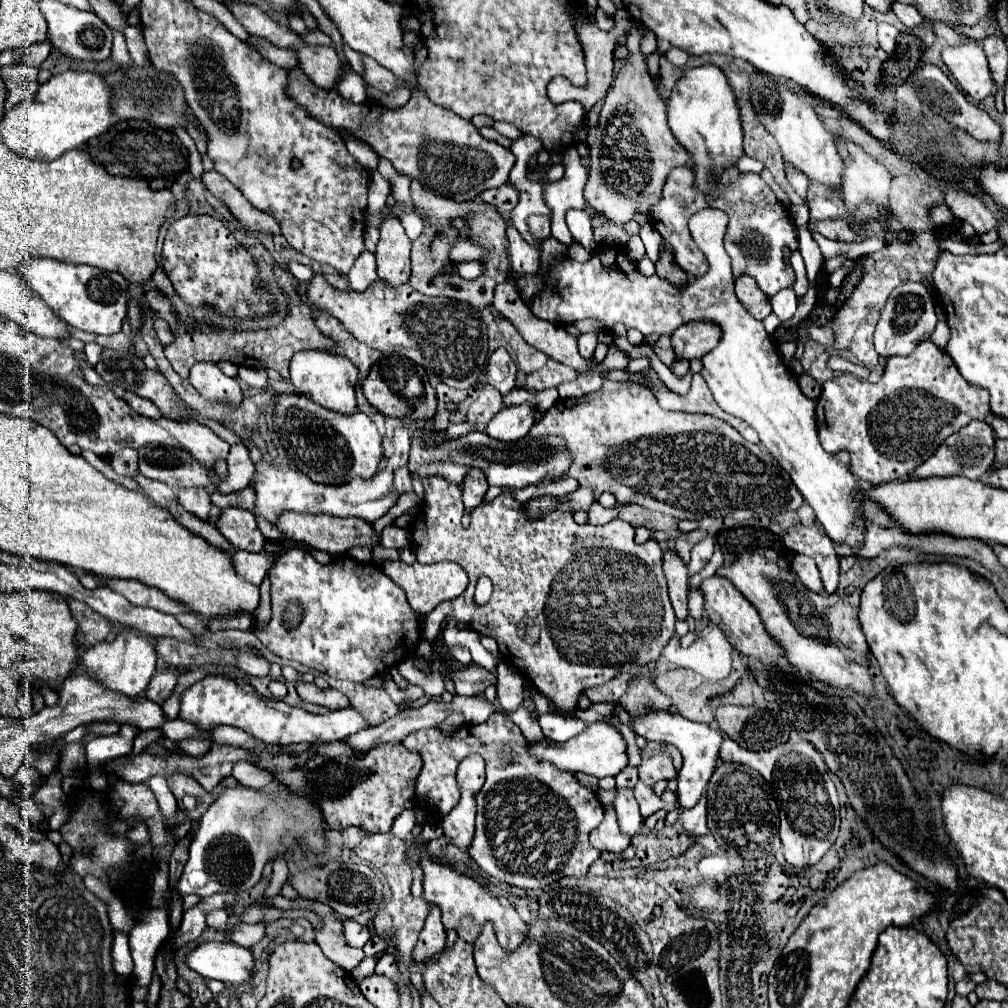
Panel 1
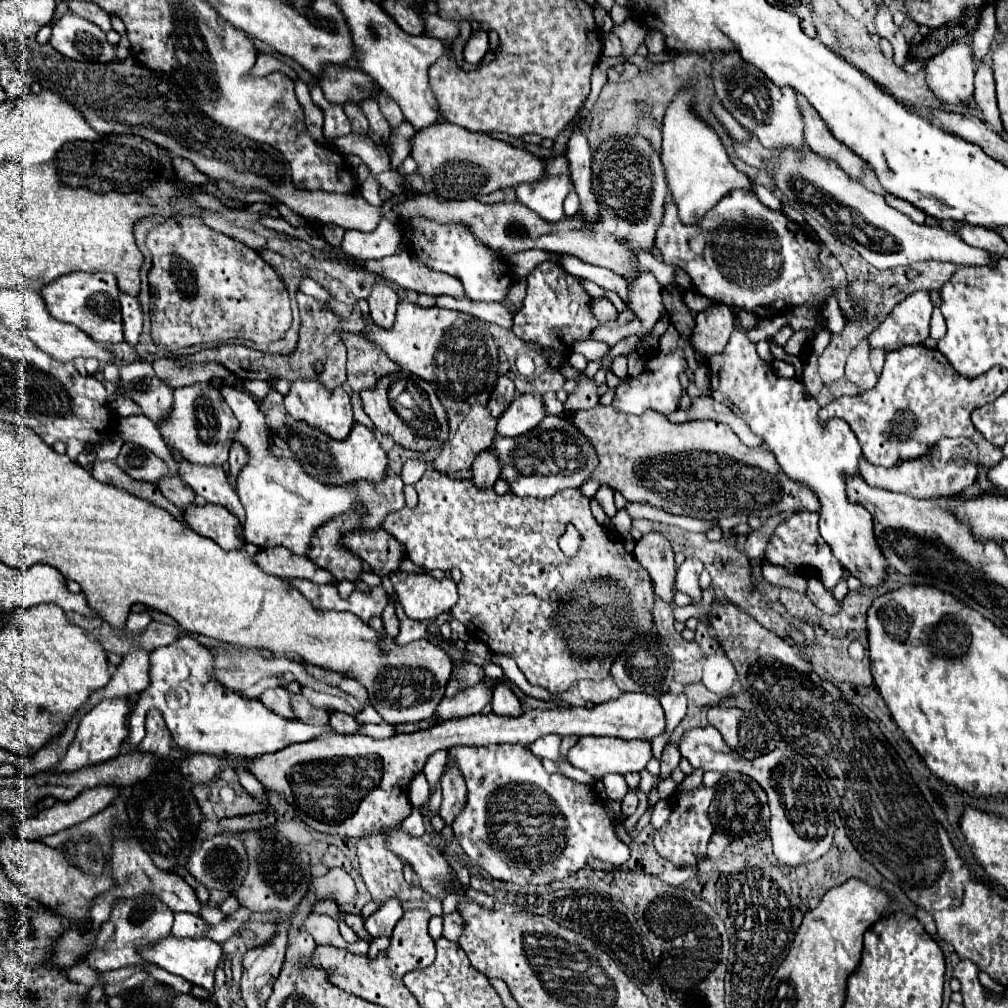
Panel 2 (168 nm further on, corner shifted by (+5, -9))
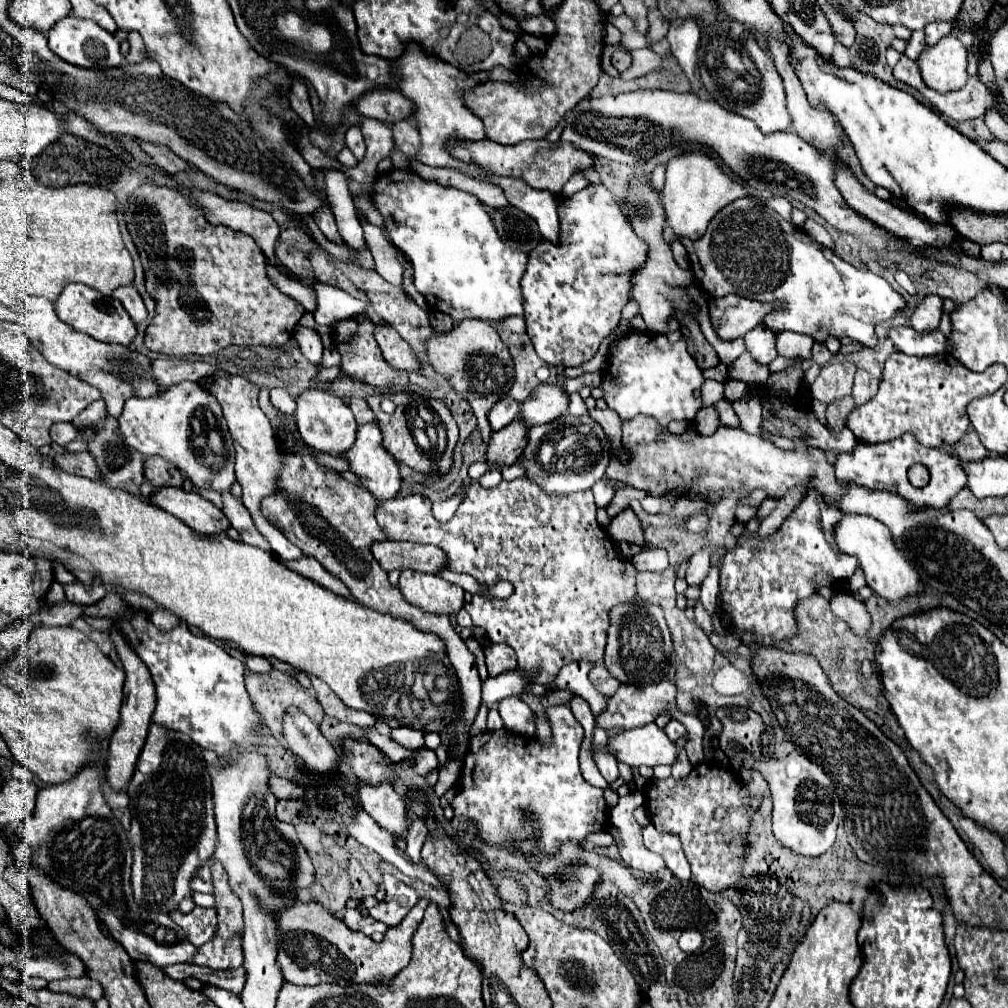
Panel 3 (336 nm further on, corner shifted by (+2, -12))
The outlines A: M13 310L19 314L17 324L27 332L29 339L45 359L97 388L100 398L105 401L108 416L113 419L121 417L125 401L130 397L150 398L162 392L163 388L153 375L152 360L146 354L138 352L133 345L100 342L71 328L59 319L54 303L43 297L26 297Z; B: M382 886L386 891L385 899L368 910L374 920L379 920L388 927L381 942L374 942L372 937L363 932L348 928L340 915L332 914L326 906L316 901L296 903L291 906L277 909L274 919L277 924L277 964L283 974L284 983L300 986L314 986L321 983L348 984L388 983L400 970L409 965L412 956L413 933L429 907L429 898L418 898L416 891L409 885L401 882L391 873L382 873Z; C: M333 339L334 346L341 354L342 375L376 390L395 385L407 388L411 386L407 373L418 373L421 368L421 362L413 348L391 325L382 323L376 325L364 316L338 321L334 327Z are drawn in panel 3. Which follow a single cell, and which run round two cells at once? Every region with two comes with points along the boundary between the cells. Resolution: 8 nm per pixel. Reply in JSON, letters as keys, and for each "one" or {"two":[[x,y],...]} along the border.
{"A":"one","B":{"two":[[420,898],[399,923],[388,927]]},"C":{"two":[[376,325],[374,337],[384,361],[395,370],[407,372]]}}

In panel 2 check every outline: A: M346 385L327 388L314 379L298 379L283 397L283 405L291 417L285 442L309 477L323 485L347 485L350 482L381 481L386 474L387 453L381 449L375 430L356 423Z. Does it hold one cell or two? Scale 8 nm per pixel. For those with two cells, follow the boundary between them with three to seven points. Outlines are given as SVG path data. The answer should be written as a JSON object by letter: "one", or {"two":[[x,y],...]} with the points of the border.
{"A":{"two":[[291,420],[304,420],[335,439],[344,438],[354,421]]}}

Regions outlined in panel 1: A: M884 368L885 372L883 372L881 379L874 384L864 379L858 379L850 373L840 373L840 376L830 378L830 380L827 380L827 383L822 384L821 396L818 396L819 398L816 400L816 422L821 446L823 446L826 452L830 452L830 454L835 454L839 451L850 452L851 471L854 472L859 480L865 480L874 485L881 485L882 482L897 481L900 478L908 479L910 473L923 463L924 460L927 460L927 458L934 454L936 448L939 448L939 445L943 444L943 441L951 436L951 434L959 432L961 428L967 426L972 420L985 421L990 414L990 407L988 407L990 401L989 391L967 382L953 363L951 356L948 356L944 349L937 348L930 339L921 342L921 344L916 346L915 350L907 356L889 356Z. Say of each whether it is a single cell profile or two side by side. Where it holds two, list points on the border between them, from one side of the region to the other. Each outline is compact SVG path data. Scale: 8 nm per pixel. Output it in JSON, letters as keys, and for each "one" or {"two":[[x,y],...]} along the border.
{"A":"one"}

